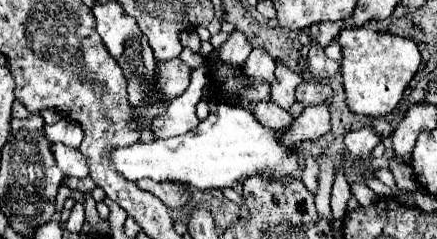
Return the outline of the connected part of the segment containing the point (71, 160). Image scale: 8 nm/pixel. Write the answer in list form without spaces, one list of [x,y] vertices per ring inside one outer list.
[[[51,145],[51,153],[59,165],[59,169],[67,175],[67,177],[87,177],[89,175],[89,167],[87,161],[83,159],[83,155],[77,149],[69,149],[67,145]]]

